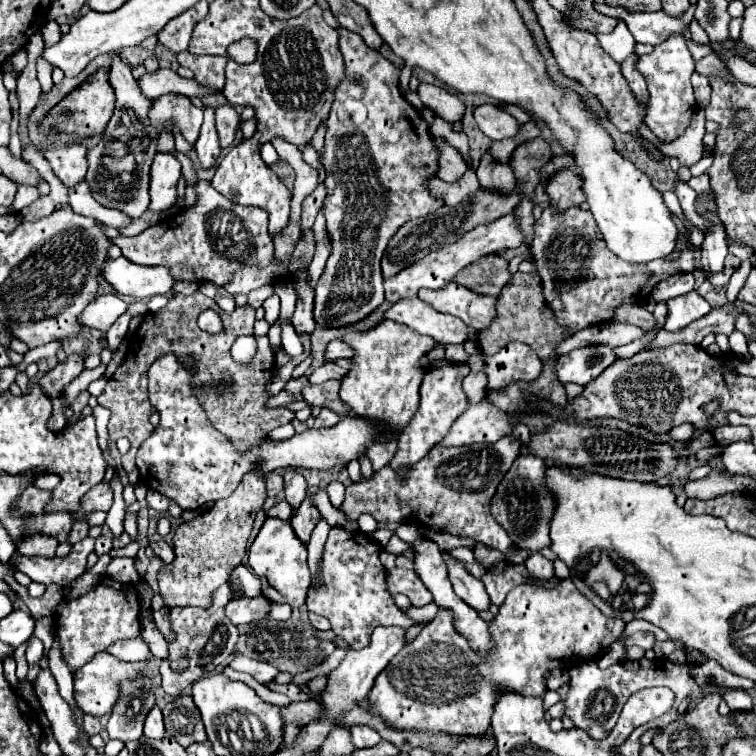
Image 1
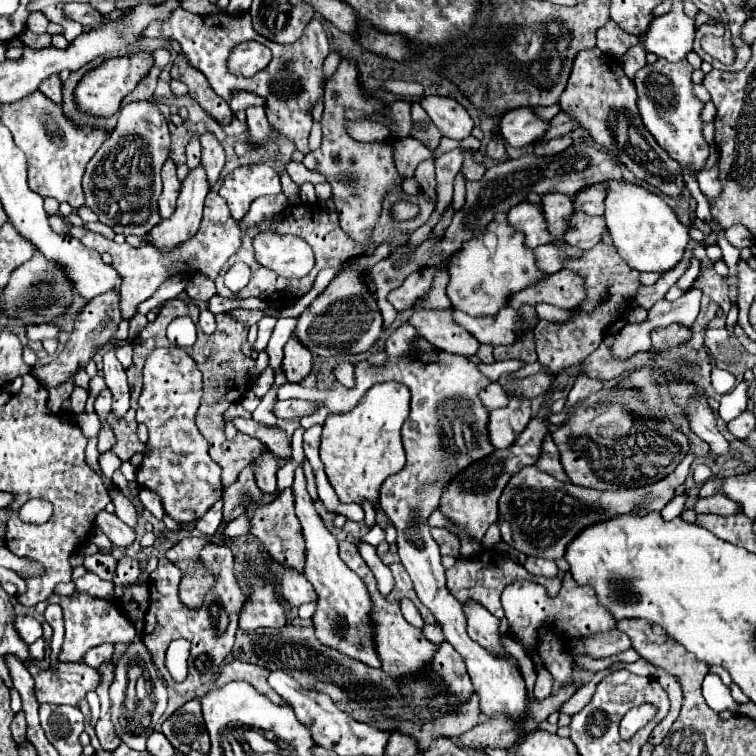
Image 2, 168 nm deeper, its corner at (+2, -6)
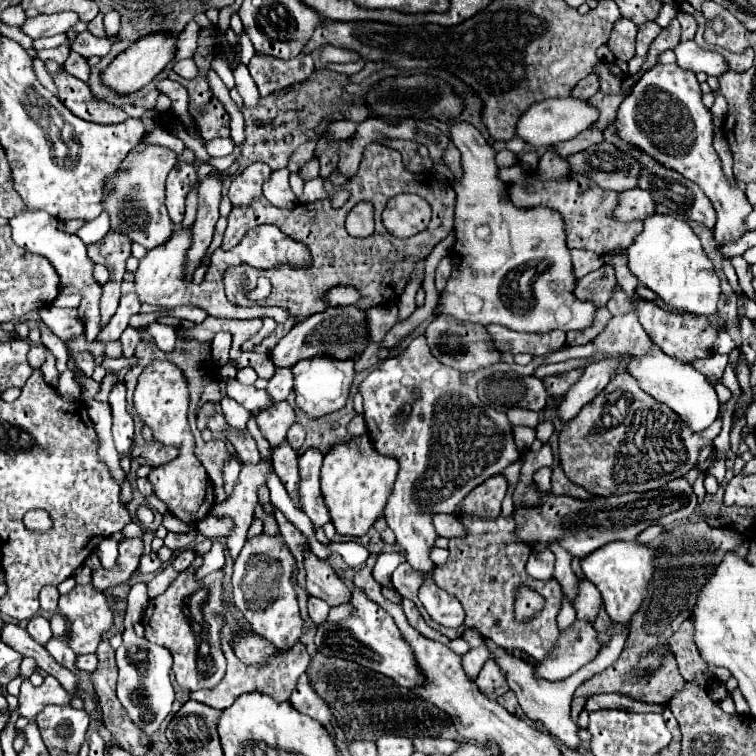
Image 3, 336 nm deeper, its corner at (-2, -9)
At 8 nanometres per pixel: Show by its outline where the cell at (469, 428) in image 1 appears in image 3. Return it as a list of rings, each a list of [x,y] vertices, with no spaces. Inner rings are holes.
[[[514,426],[514,438],[516,438],[518,450],[520,450],[520,452],[526,452],[526,450],[532,446],[532,442],[534,442],[536,434],[534,434],[534,430],[532,430],[532,428]]]

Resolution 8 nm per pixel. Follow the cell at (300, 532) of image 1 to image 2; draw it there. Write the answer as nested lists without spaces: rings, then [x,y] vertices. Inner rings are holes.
[[[298,465],[294,473],[294,485],[292,485],[294,497],[296,497],[296,515],[302,523],[302,535],[306,545],[306,557],[304,557],[304,575],[314,585],[318,593],[318,607],[312,617],[316,637],[320,643],[358,659],[370,667],[380,667],[380,661],[376,657],[374,645],[372,645],[372,627],[370,627],[370,595],[366,591],[366,585],[362,579],[358,579],[350,567],[338,557],[338,539],[326,529],[324,521],[320,519],[312,497],[306,491],[306,477],[304,469]]]

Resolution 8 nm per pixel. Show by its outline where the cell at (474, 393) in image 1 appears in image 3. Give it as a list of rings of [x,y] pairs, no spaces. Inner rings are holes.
[[[514,408],[506,412],[510,422],[514,426],[528,426],[528,428],[536,428],[538,426],[538,414],[532,410],[524,410],[524,408]]]

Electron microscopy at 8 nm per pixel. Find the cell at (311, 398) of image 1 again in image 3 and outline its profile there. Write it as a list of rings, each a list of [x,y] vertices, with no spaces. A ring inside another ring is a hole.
[[[278,402],[266,410],[260,410],[256,416],[256,424],[270,446],[278,446],[286,440],[286,432],[294,424],[294,420],[296,414],[288,402]]]

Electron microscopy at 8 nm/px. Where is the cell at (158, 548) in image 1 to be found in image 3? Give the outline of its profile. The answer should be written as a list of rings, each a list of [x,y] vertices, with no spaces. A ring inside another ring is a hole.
[[[196,556],[194,564],[184,570],[176,580],[174,584],[170,584],[170,588],[160,594],[158,598],[152,598],[146,612],[144,612],[144,618],[142,618],[142,626],[144,626],[144,638],[150,640],[152,644],[160,644],[160,646],[166,646],[172,656],[174,656],[174,666],[172,666],[172,672],[176,676],[176,682],[180,684],[180,688],[184,690],[200,690],[200,688],[214,688],[222,682],[222,676],[226,674],[226,660],[224,660],[224,654],[222,654],[222,648],[220,648],[220,630],[224,626],[224,604],[222,604],[222,580],[224,580],[224,574],[222,570],[216,570],[212,574],[208,574],[204,580],[196,580],[196,570],[202,562],[202,556]]]

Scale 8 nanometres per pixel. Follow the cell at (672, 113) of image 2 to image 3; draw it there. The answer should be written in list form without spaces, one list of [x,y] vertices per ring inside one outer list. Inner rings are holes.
[[[658,64],[648,70],[620,104],[616,114],[616,132],[622,140],[634,144],[634,148],[642,148],[642,152],[658,160],[664,168],[676,170],[704,190],[718,212],[714,240],[720,246],[736,242],[748,232],[744,220],[752,212],[752,206],[744,190],[730,186],[722,172],[722,162],[712,148],[714,132],[710,110],[702,104],[700,84],[694,72],[686,72],[678,64]]]

